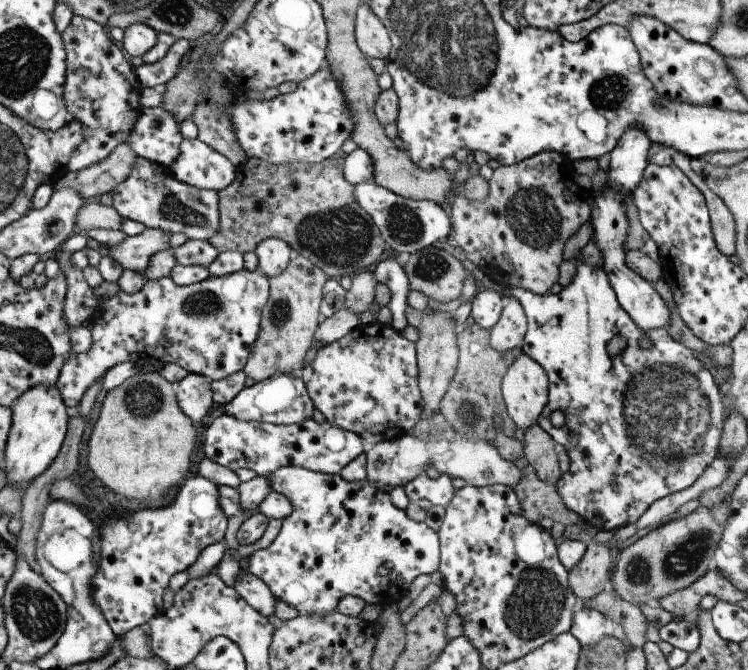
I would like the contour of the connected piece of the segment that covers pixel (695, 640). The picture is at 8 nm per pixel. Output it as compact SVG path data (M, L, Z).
M675 617L659 630L661 640L672 644L674 648L693 653L699 646L701 634L697 625L690 619Z

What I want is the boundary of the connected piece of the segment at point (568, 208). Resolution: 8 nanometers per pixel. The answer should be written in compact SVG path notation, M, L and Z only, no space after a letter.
M544 151L535 154L533 157L524 159L513 165L500 165L499 168L493 171L493 176L489 180L489 193L483 201L471 201L462 195L456 195L455 198L452 199L452 202L447 208L449 217L451 218L452 239L456 240L456 244L459 244L459 246L463 248L464 252L466 252L466 258L470 260L474 266L478 266L478 270L484 271L486 275L489 275L489 277L498 284L505 288L518 287L519 289L532 291L535 295L546 295L558 280L558 267L564 260L563 256L566 242L574 236L574 233L576 233L582 225L591 220L592 206L590 205L590 193L576 183L574 162L563 154L558 154L554 151Z

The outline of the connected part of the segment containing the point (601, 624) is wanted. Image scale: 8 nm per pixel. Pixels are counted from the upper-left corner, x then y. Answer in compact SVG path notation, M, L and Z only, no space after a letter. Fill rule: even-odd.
M586 606L575 612L573 625L569 630L578 640L582 647L596 646L596 643L606 635L612 635L623 640L629 651L632 645L625 637L624 630L620 624L605 618L600 612L590 610Z

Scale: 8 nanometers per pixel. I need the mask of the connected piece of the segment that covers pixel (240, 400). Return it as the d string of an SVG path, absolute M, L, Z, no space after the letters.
M279 374L260 382L250 382L236 398L225 404L224 414L241 421L289 425L312 419L315 406L309 397L305 382L301 375Z

